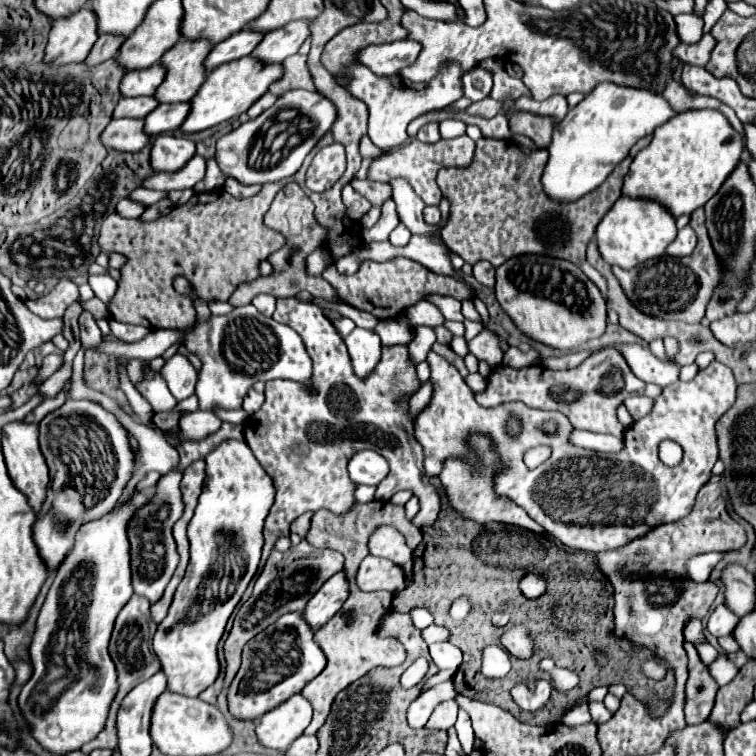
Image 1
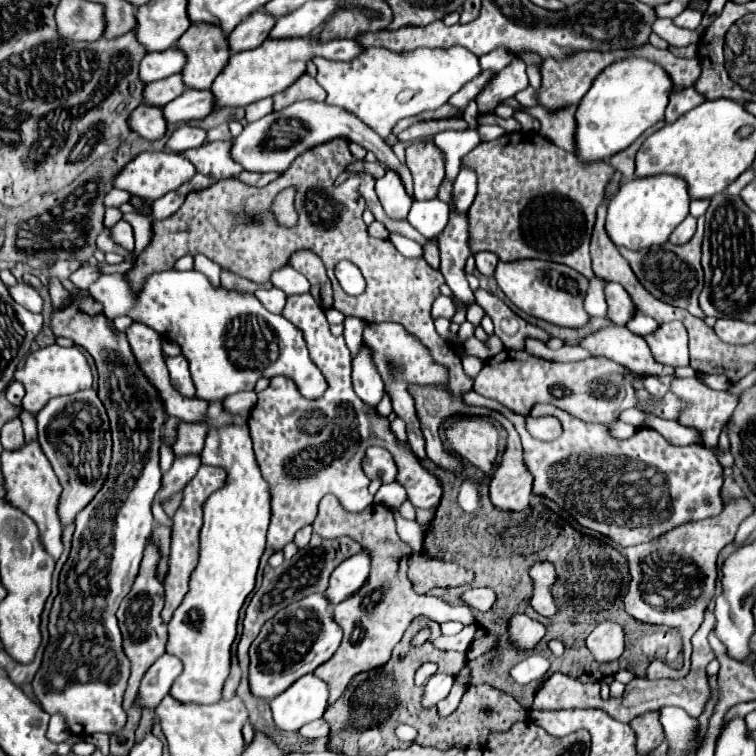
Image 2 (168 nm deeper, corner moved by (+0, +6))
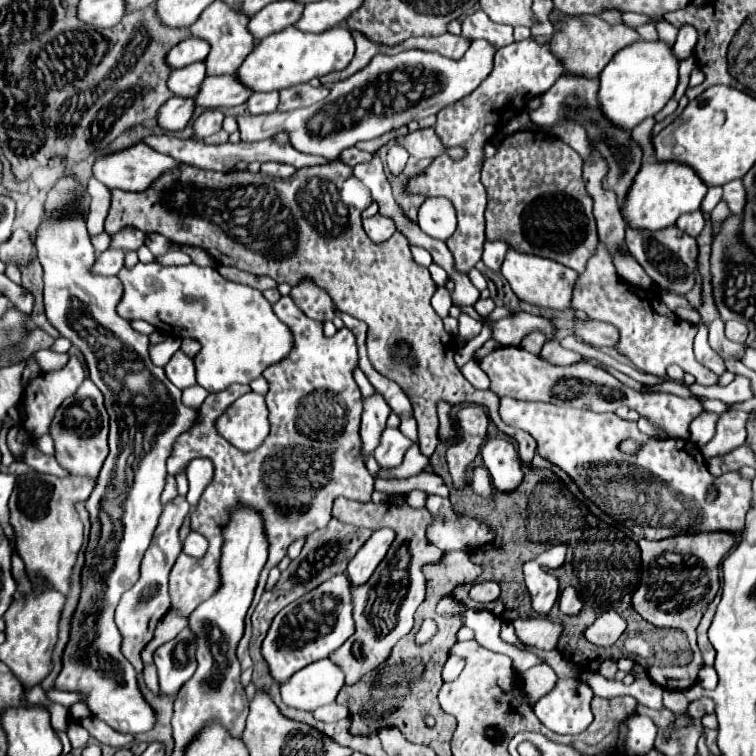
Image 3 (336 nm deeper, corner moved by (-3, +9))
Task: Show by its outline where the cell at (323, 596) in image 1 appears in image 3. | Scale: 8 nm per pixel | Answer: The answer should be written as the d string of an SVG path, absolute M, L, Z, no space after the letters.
M377 529L373 535L365 541L365 545L357 551L357 555L347 565L347 575L353 587L359 587L369 581L381 559L385 557L395 533L391 529Z

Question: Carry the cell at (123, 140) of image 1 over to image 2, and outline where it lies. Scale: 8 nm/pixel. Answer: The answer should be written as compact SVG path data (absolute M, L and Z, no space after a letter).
M152 104L138 106L130 116L130 128L146 140L162 138L166 134L166 120L162 106L152 106Z

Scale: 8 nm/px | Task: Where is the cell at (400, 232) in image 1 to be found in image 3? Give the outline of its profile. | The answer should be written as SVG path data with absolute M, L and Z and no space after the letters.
M411 245L411 255L413 255L413 259L415 259L419 265L423 265L423 267L429 267L429 265L431 265L431 255L429 255L427 249L417 247L417 245Z

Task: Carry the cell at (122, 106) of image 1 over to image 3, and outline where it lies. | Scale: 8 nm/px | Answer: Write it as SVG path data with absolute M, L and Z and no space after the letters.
M191 63L183 69L173 69L167 79L167 87L177 97L195 97L203 79L205 79L205 65Z

